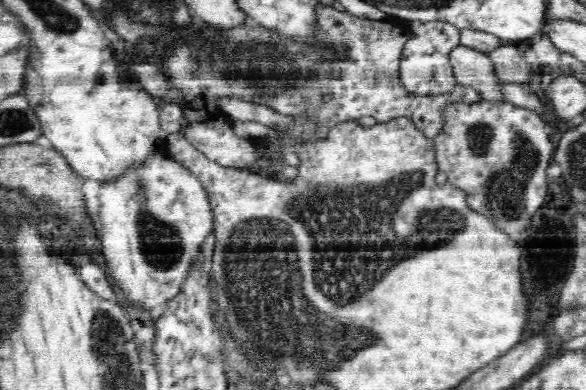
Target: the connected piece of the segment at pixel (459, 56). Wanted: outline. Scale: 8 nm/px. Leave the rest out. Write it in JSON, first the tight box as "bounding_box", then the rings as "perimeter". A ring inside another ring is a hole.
{"bounding_box":[449,44,507,101],"perimeter":[[[460,44],[450,50],[449,61],[458,85],[478,90],[483,100],[507,101],[502,95],[494,63],[485,52]]]}

